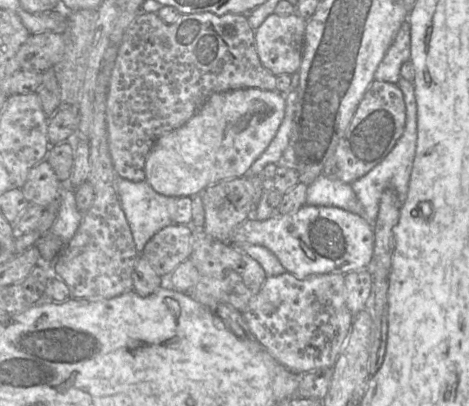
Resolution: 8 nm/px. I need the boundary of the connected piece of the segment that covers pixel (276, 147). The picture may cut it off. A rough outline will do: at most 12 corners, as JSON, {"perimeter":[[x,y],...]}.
{"perimeter":[[298,89],[283,95],[286,109],[275,137],[252,164],[261,176],[269,163],[281,163],[293,128]]}

